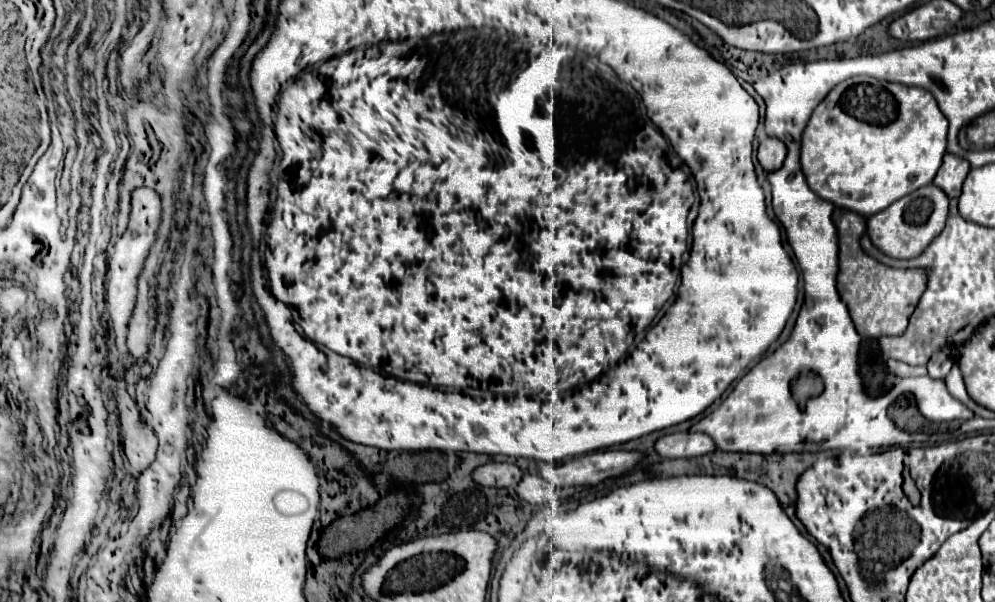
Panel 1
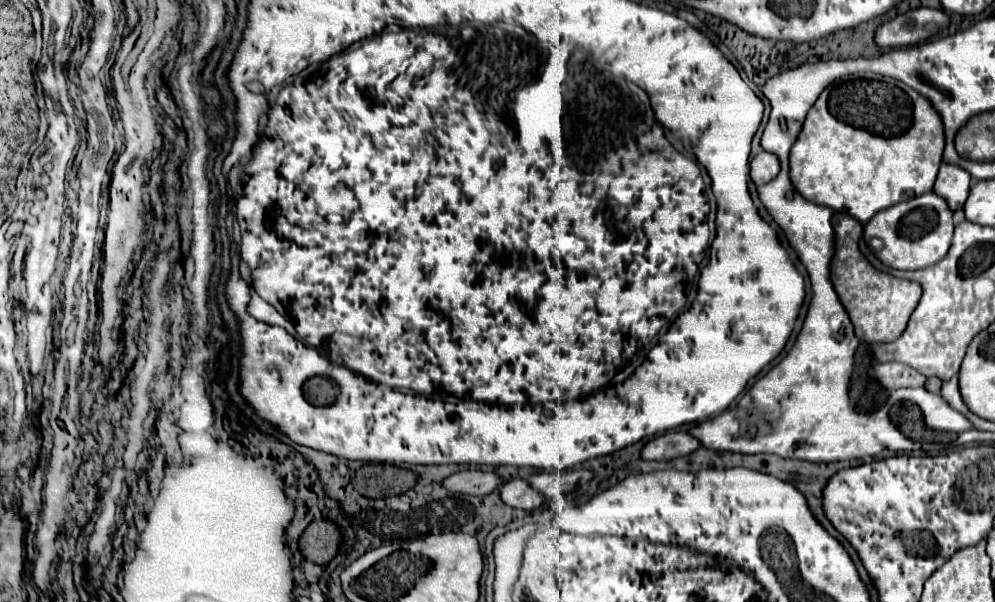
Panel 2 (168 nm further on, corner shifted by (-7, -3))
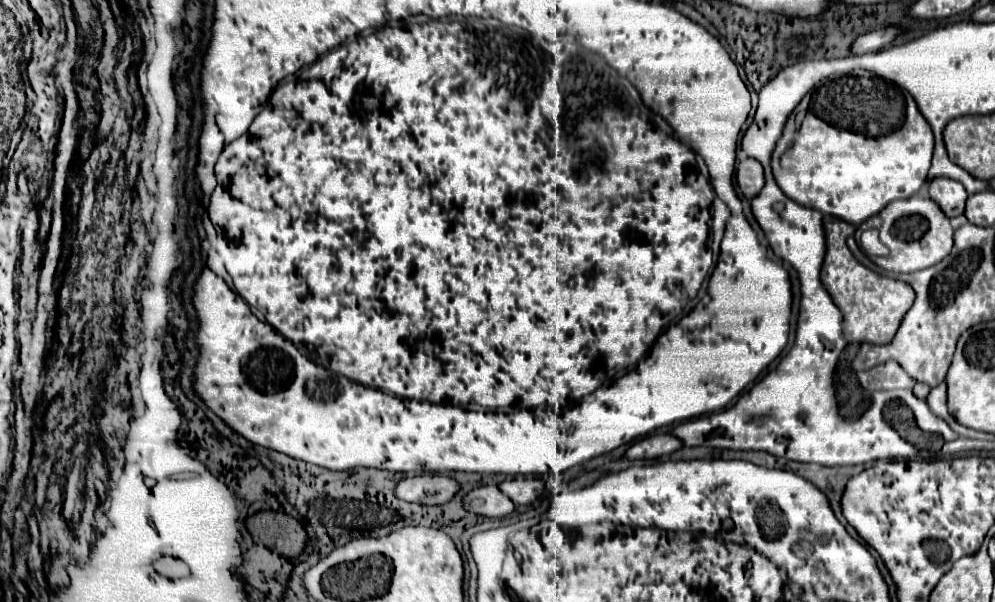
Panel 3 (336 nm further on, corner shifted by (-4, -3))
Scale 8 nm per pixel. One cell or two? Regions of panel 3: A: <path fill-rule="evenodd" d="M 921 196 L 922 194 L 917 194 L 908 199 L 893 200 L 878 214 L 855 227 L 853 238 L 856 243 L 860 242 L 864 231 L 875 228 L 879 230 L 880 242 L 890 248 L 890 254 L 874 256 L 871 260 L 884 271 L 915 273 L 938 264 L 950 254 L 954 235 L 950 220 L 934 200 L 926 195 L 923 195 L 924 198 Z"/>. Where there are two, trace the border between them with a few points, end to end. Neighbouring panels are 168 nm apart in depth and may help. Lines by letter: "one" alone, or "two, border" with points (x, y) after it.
A: one

